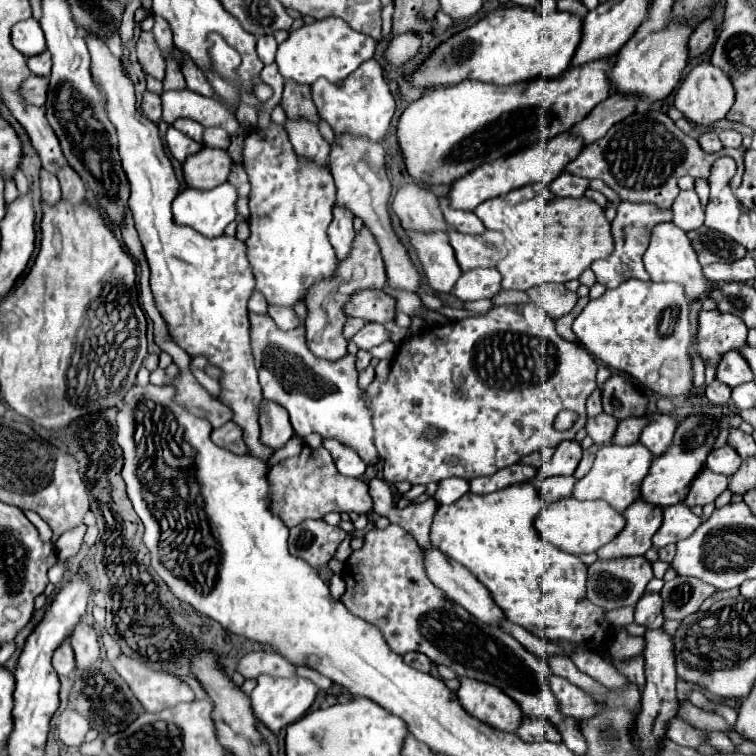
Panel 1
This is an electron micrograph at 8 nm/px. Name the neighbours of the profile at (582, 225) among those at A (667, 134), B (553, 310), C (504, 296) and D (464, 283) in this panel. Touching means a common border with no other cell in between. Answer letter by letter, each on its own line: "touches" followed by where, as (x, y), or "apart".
A: apart
B: touches (545, 283)
C: touches (515, 290)
D: touches (501, 279)

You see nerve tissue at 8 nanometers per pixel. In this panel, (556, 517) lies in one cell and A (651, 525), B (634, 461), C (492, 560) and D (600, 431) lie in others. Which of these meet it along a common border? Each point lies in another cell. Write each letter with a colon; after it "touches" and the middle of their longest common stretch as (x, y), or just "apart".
A: touches (616, 534)
B: touches (595, 499)
C: touches (546, 539)
D: apart

